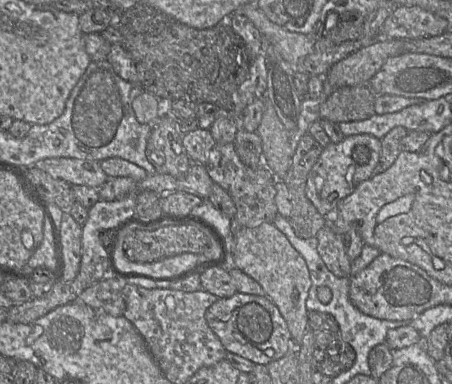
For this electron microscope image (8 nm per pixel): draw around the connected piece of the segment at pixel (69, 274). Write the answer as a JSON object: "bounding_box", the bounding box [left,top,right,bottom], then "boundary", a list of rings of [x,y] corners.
{"bounding_box":[58,212,82,281],"boundary":[[[63,212],[59,229],[63,270],[58,278],[72,281],[77,277],[81,265],[82,228],[69,212]]]}

